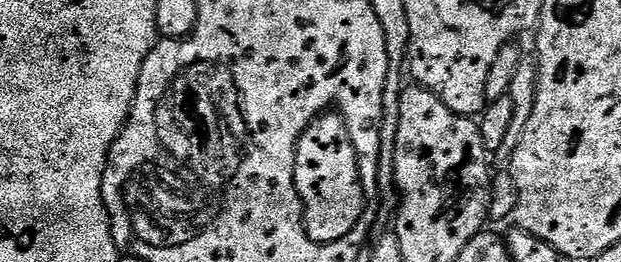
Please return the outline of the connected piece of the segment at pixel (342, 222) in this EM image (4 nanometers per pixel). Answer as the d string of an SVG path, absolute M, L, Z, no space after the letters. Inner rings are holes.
M341 114L318 115L300 136L294 161L294 190L302 202L306 234L313 242L342 242L355 233L368 195L362 187L356 148Z

